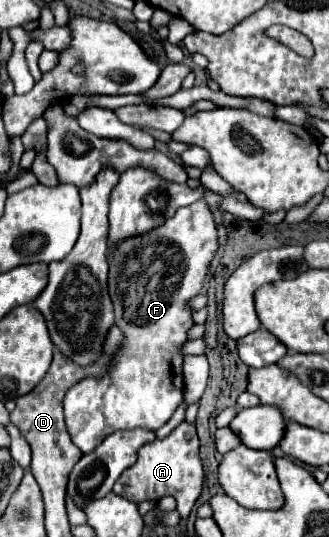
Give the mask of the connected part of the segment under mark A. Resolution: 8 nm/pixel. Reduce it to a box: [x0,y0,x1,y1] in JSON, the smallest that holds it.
[114,420,204,520]

